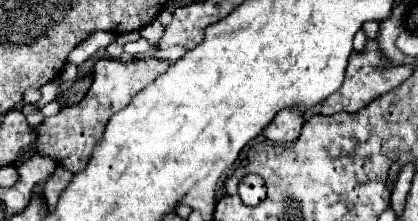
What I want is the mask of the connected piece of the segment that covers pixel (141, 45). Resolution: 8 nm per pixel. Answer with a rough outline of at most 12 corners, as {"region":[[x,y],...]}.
{"region":[[145,38],[123,46],[127,54],[141,54],[154,48]]}

